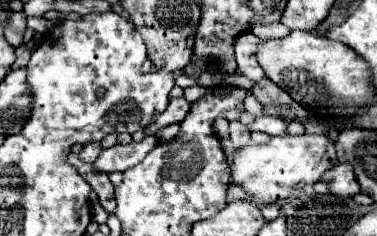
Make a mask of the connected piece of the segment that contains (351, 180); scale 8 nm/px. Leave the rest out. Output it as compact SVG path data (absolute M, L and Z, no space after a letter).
M339 162L335 168L327 170L323 180L329 184L329 192L349 198L355 196L359 192L359 182L353 174L353 166L349 166L349 162Z

